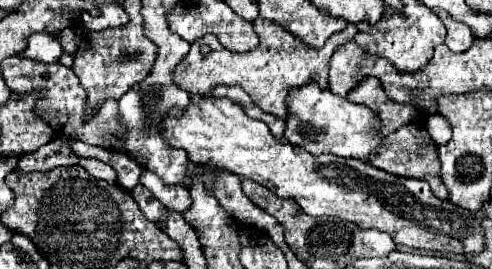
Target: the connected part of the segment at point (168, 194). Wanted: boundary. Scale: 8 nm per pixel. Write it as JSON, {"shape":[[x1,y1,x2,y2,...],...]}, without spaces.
{"shape":[[143,171,141,175,141,185,145,185,167,209,185,213,191,205,191,195,183,185,165,185,155,173]]}

